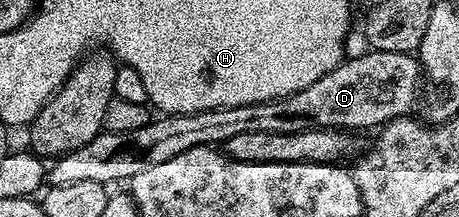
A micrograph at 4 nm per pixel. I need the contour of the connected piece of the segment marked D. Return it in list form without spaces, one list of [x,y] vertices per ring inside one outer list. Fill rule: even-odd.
[[[367,50],[364,56],[355,56],[344,59],[336,68],[329,70],[329,74],[325,74],[321,78],[317,78],[317,82],[313,82],[313,86],[305,86],[305,90],[297,90],[288,96],[279,96],[276,100],[267,100],[265,102],[253,102],[245,106],[229,106],[228,108],[210,108],[204,112],[180,112],[178,114],[163,114],[158,118],[152,118],[145,126],[141,126],[141,130],[129,130],[128,132],[109,132],[103,130],[99,135],[95,136],[87,145],[73,149],[71,152],[66,152],[60,155],[47,169],[46,183],[50,187],[65,186],[69,182],[101,182],[102,184],[111,186],[114,185],[114,180],[123,180],[129,182],[137,174],[141,174],[141,170],[149,170],[149,166],[161,166],[161,162],[169,162],[169,158],[177,158],[177,154],[185,154],[185,150],[193,150],[194,148],[205,148],[208,146],[223,146],[226,145],[229,138],[235,137],[236,134],[260,133],[260,134],[293,134],[294,132],[304,132],[306,128],[337,128],[340,130],[356,130],[355,128],[372,128],[378,129],[384,124],[388,124],[390,120],[395,120],[399,116],[406,116],[412,110],[411,103],[415,100],[415,87],[421,81],[421,69],[418,59],[409,52],[376,52]]]

